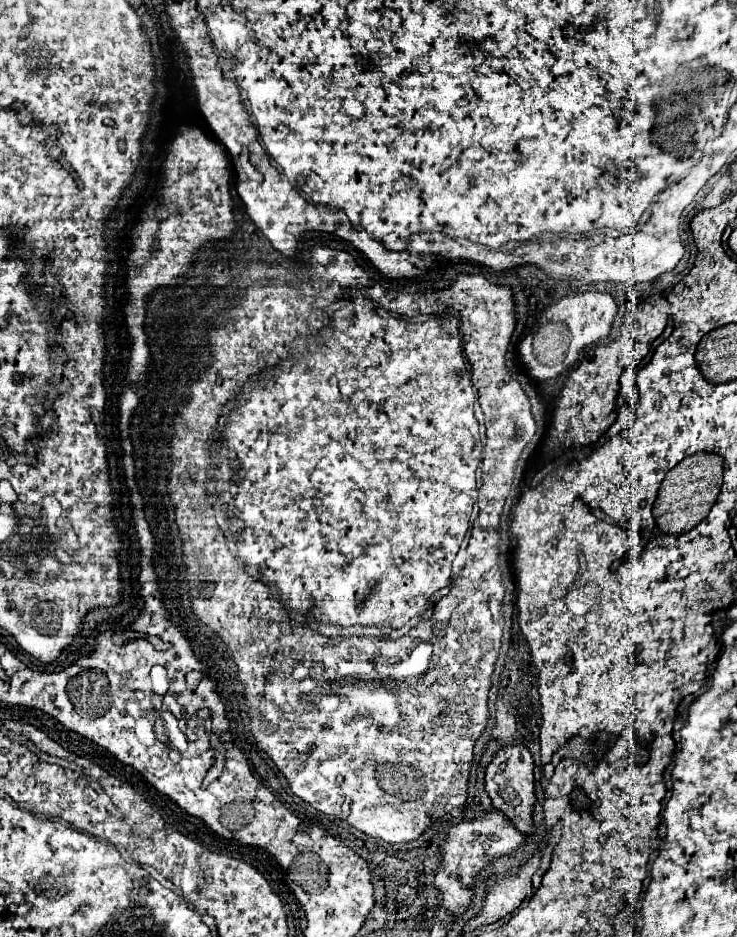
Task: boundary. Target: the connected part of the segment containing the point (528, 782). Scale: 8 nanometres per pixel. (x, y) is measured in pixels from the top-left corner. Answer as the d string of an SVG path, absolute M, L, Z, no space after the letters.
M523 742L501 746L485 770L485 790L493 800L493 806L501 810L521 832L531 832L531 806L535 802L533 786L533 758Z

